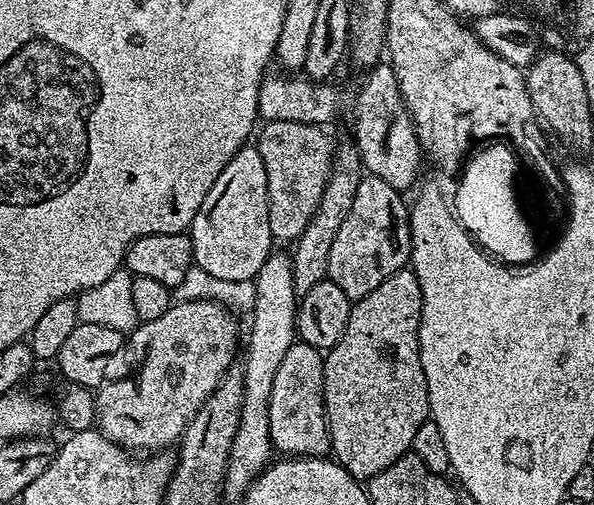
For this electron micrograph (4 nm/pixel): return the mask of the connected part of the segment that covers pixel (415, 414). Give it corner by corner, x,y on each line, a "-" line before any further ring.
409,267
398,269
377,291
369,291
361,300
354,302
351,306
349,323
345,323
345,331
341,335
339,342
331,349
326,350
323,358
323,406
327,412
327,430
331,436
330,452
334,460
338,461
349,475
353,475
356,481
367,483
371,478
380,475
381,472
393,466
403,456
411,453
411,444
417,436
417,431
421,428
421,423
425,423
431,416
429,407
429,387
425,383
425,371
421,367
421,351
419,350
419,324
421,323
421,283
417,283
417,275

